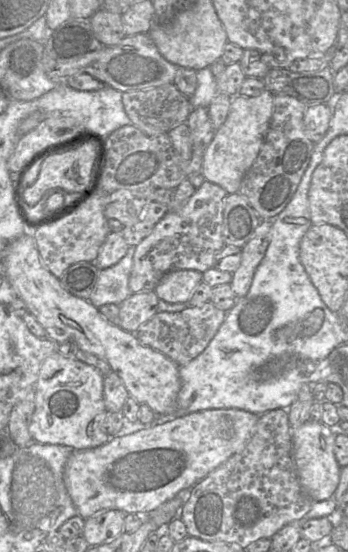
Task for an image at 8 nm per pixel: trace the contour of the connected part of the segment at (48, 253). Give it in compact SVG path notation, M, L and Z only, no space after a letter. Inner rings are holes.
M100 190L64 218L34 230L40 259L55 277L60 278L65 270L75 263L93 262L97 258L102 244L111 232L104 215L107 194L109 193Z

